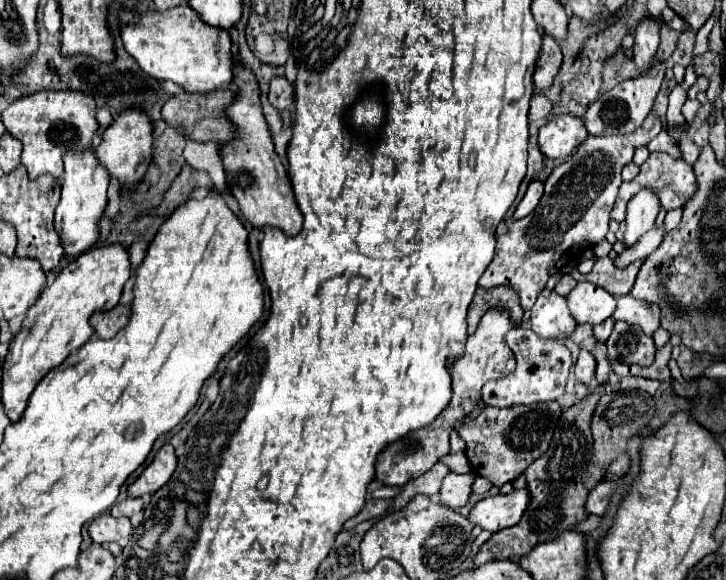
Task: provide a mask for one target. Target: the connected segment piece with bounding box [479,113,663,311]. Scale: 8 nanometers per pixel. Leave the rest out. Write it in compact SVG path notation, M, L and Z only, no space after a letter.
M649 113L643 125L629 133L629 137L587 137L567 161L551 171L535 211L523 219L509 219L505 223L507 233L497 237L495 257L481 275L479 287L493 289L497 285L509 285L519 295L521 309L531 309L555 271L561 271L563 265L573 261L579 249L587 247L587 241L593 247L605 239L609 213L621 185L621 169L633 159L635 147L647 145L661 129L661 119Z

